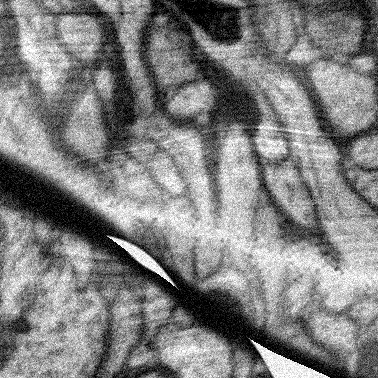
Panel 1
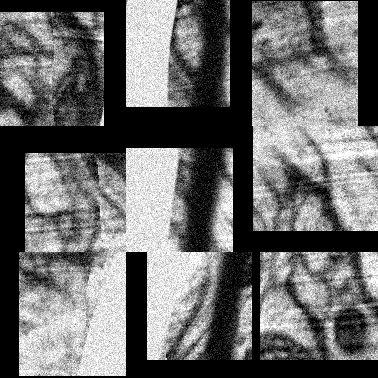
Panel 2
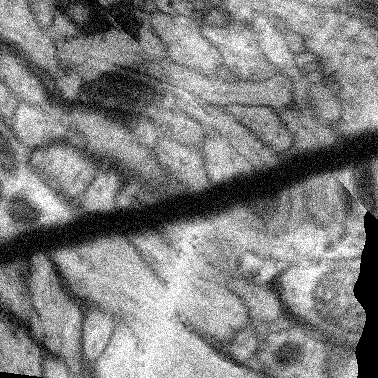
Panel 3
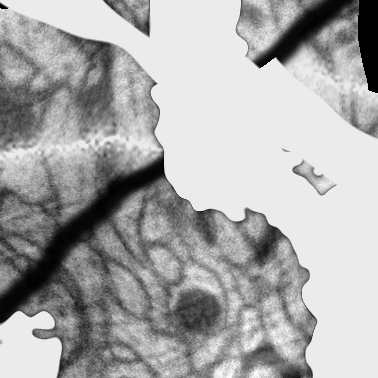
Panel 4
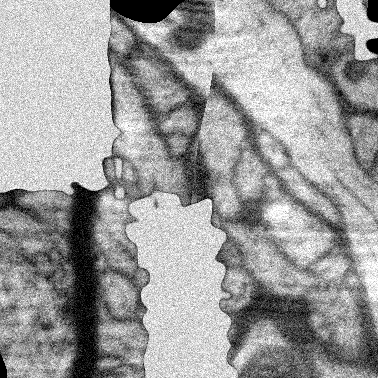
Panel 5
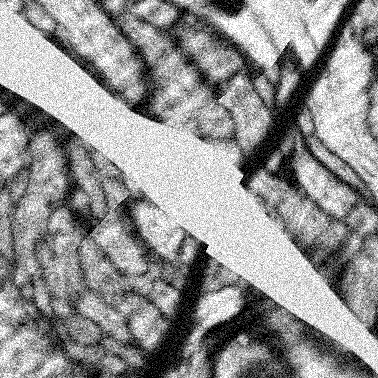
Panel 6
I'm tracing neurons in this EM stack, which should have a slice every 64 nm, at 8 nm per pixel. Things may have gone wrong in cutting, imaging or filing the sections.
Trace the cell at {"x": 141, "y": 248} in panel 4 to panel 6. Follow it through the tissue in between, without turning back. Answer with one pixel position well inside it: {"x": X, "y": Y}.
{"x": 158, "y": 224}

